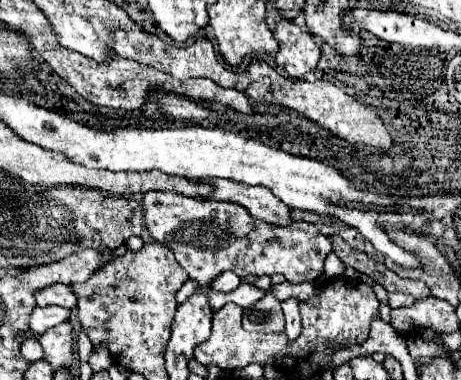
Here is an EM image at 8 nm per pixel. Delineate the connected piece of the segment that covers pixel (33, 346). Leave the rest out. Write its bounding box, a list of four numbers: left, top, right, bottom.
[22,339,42,363]

